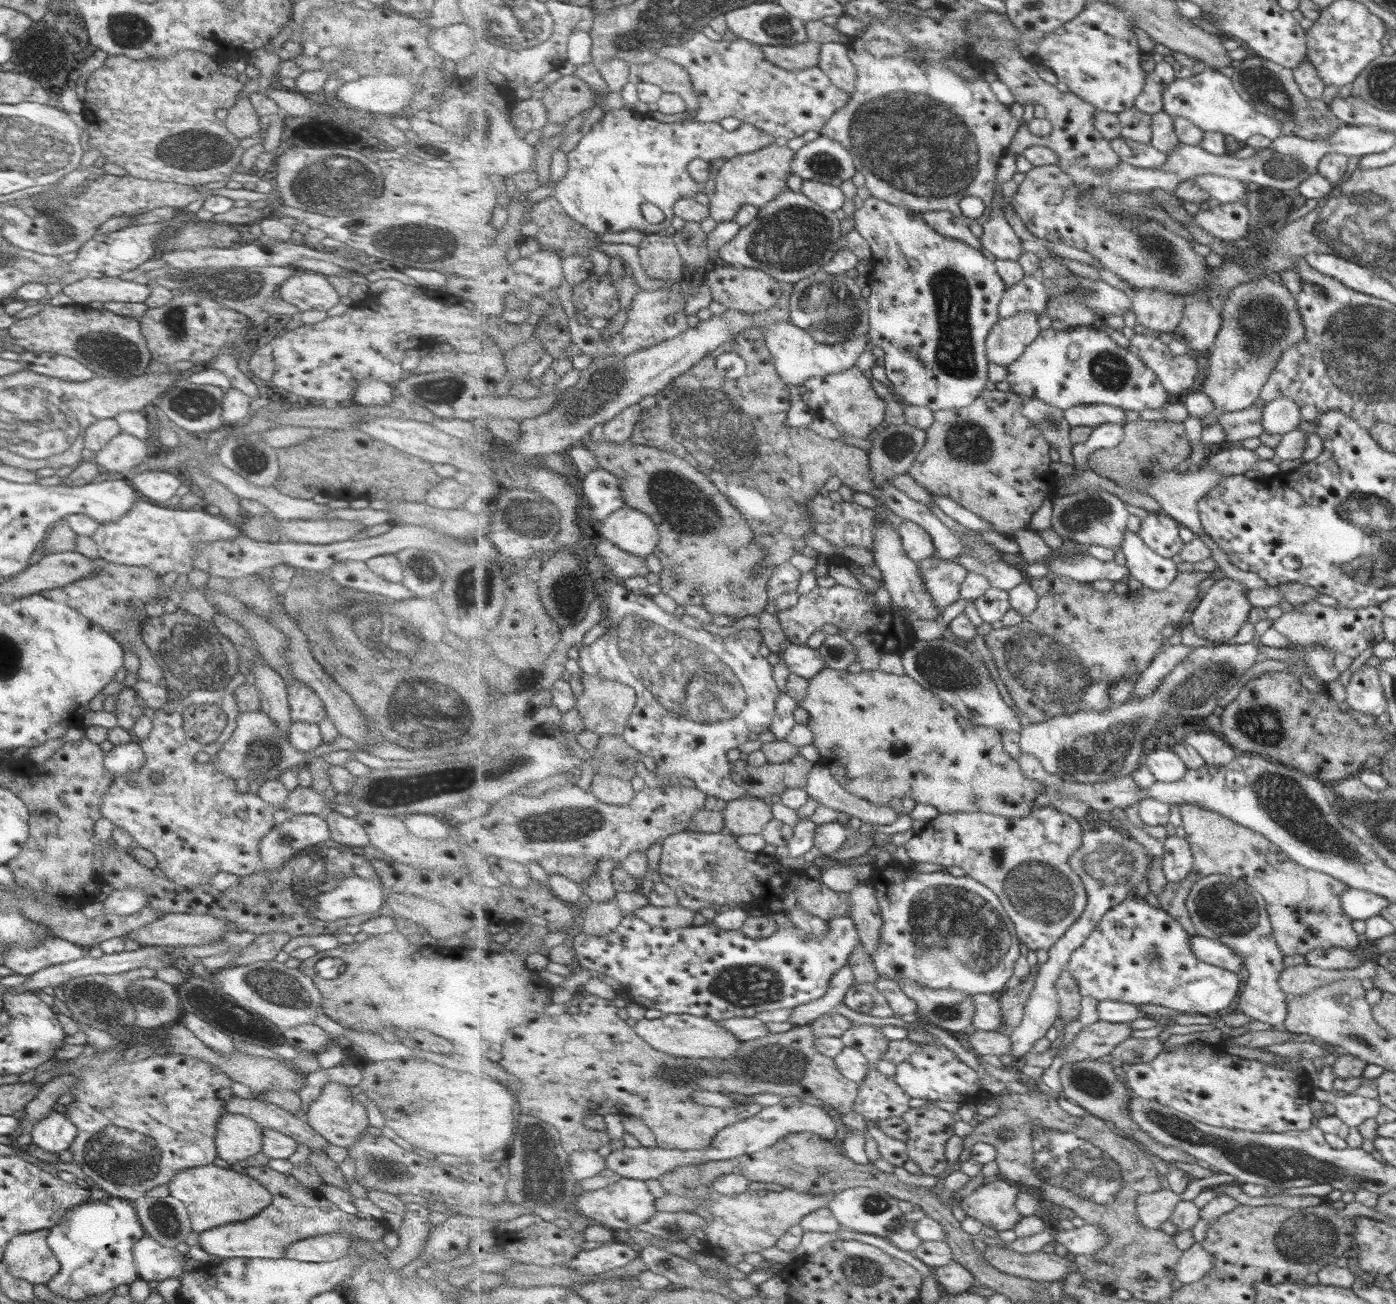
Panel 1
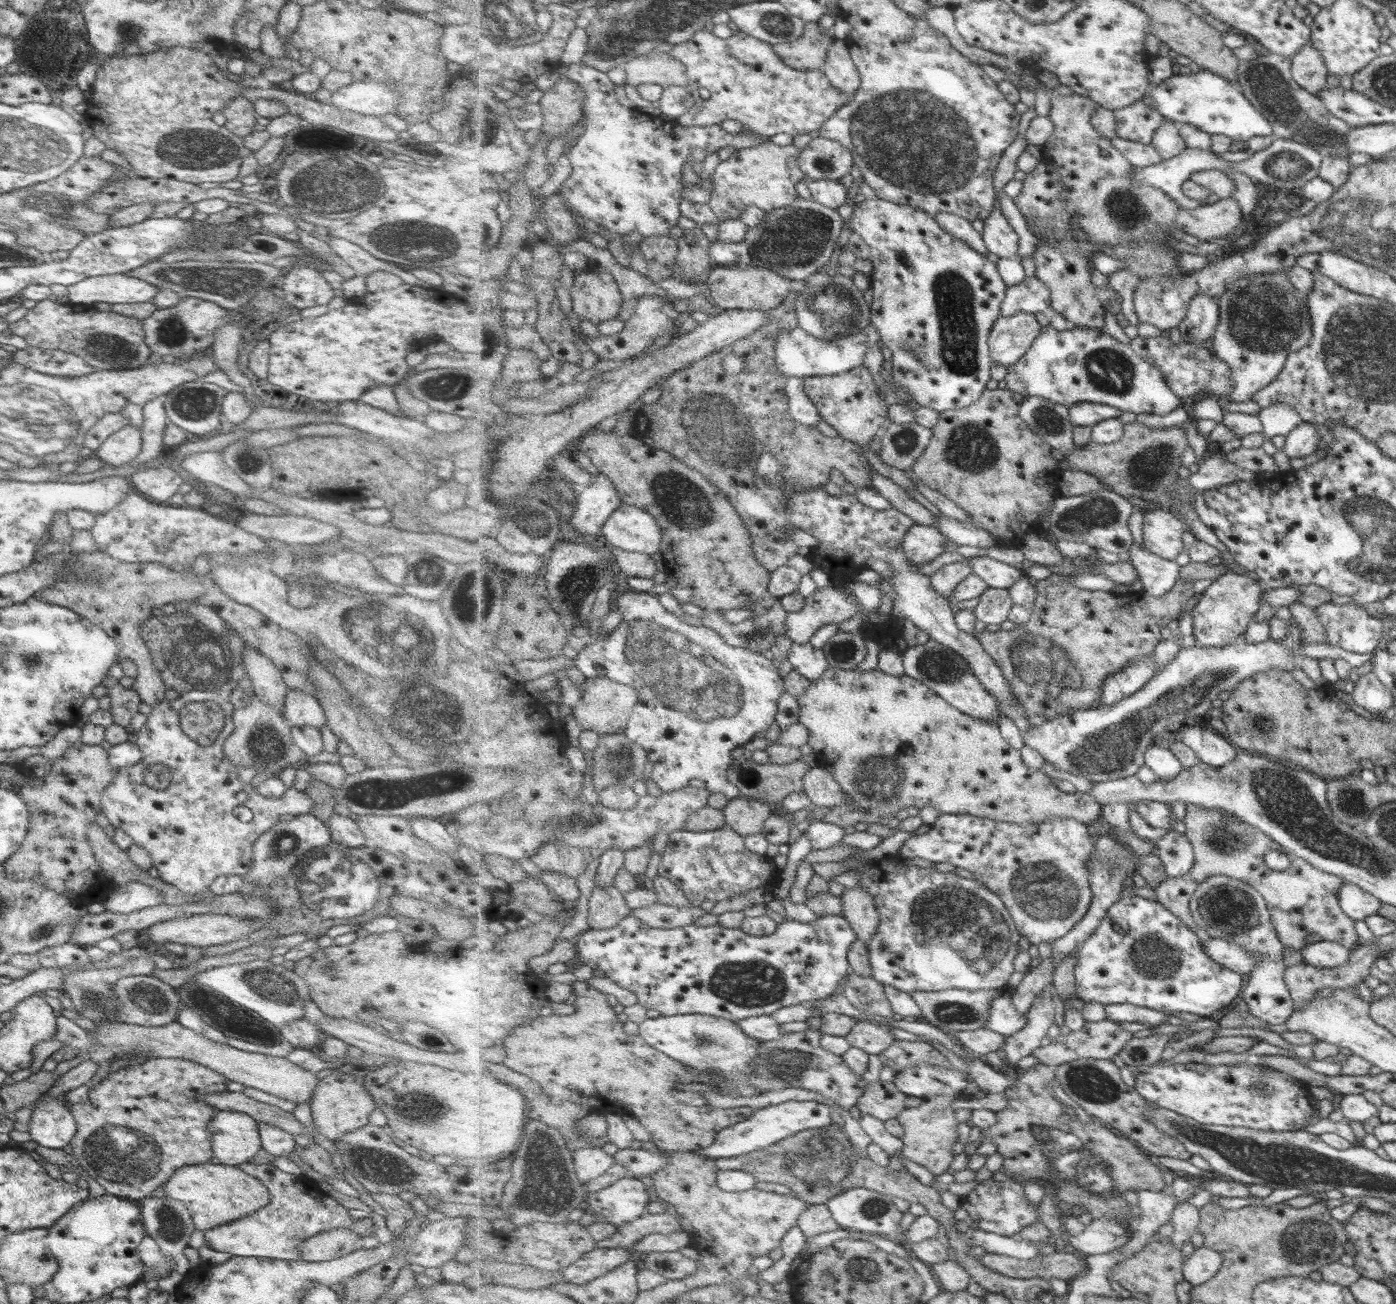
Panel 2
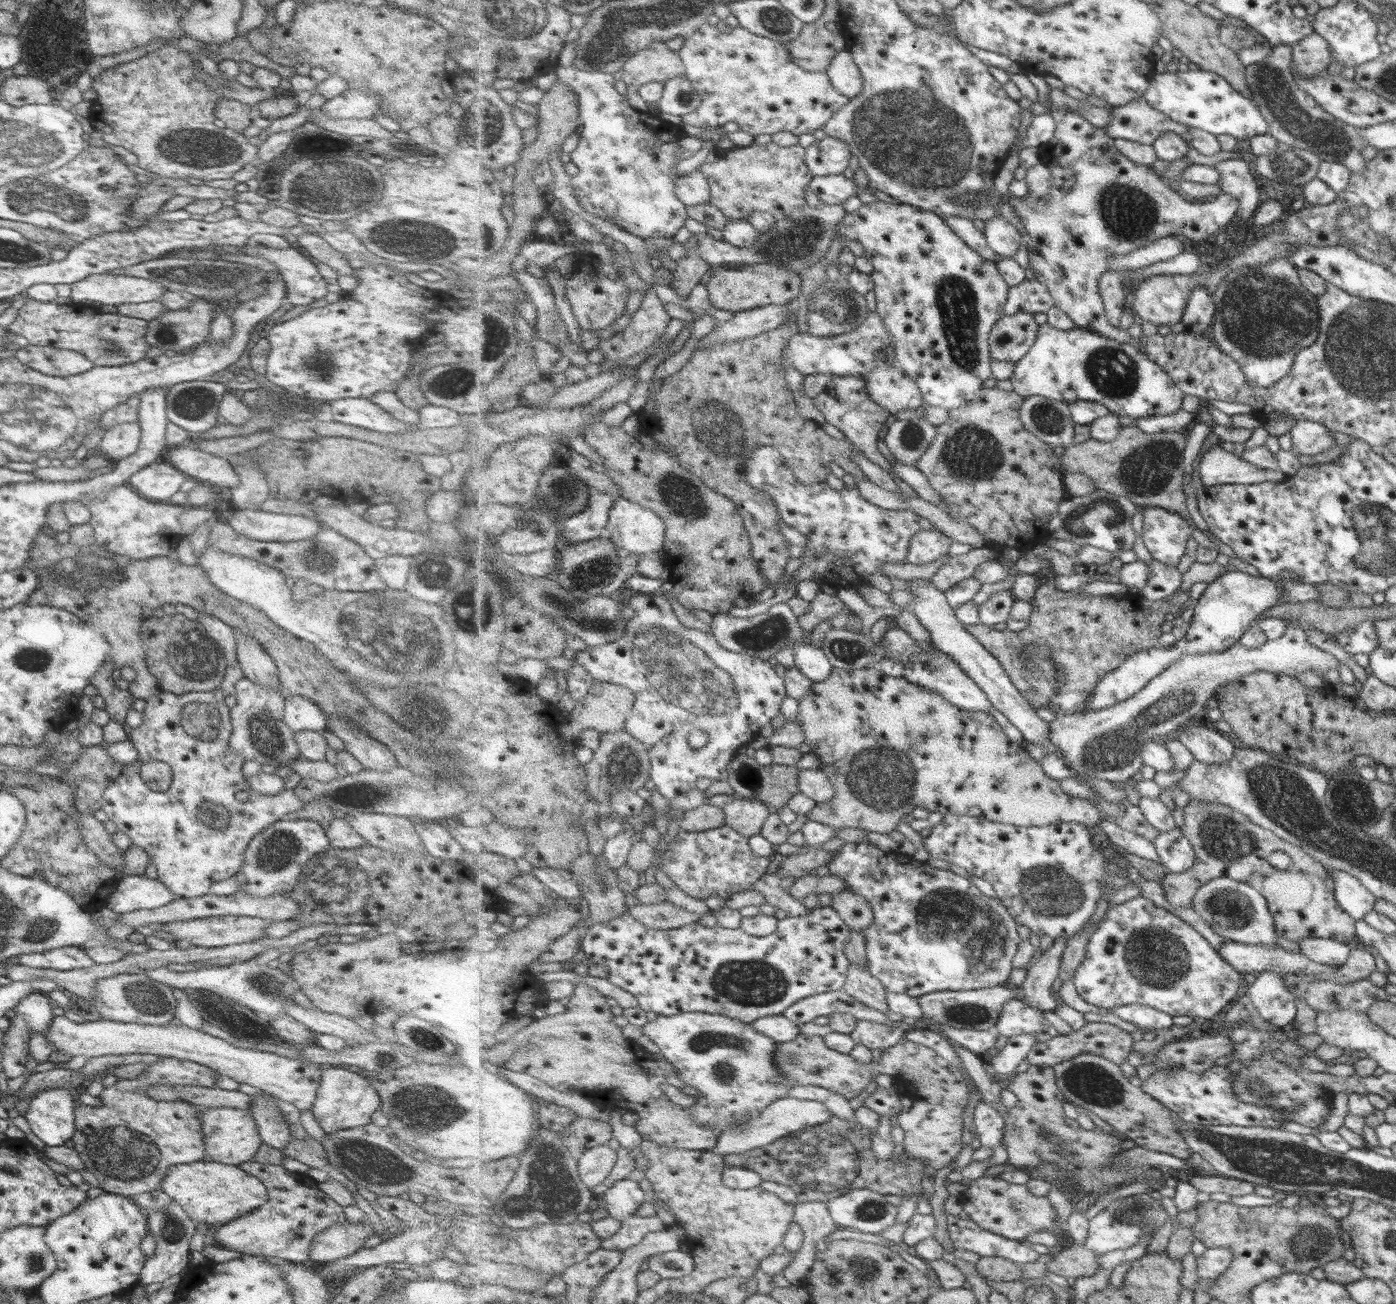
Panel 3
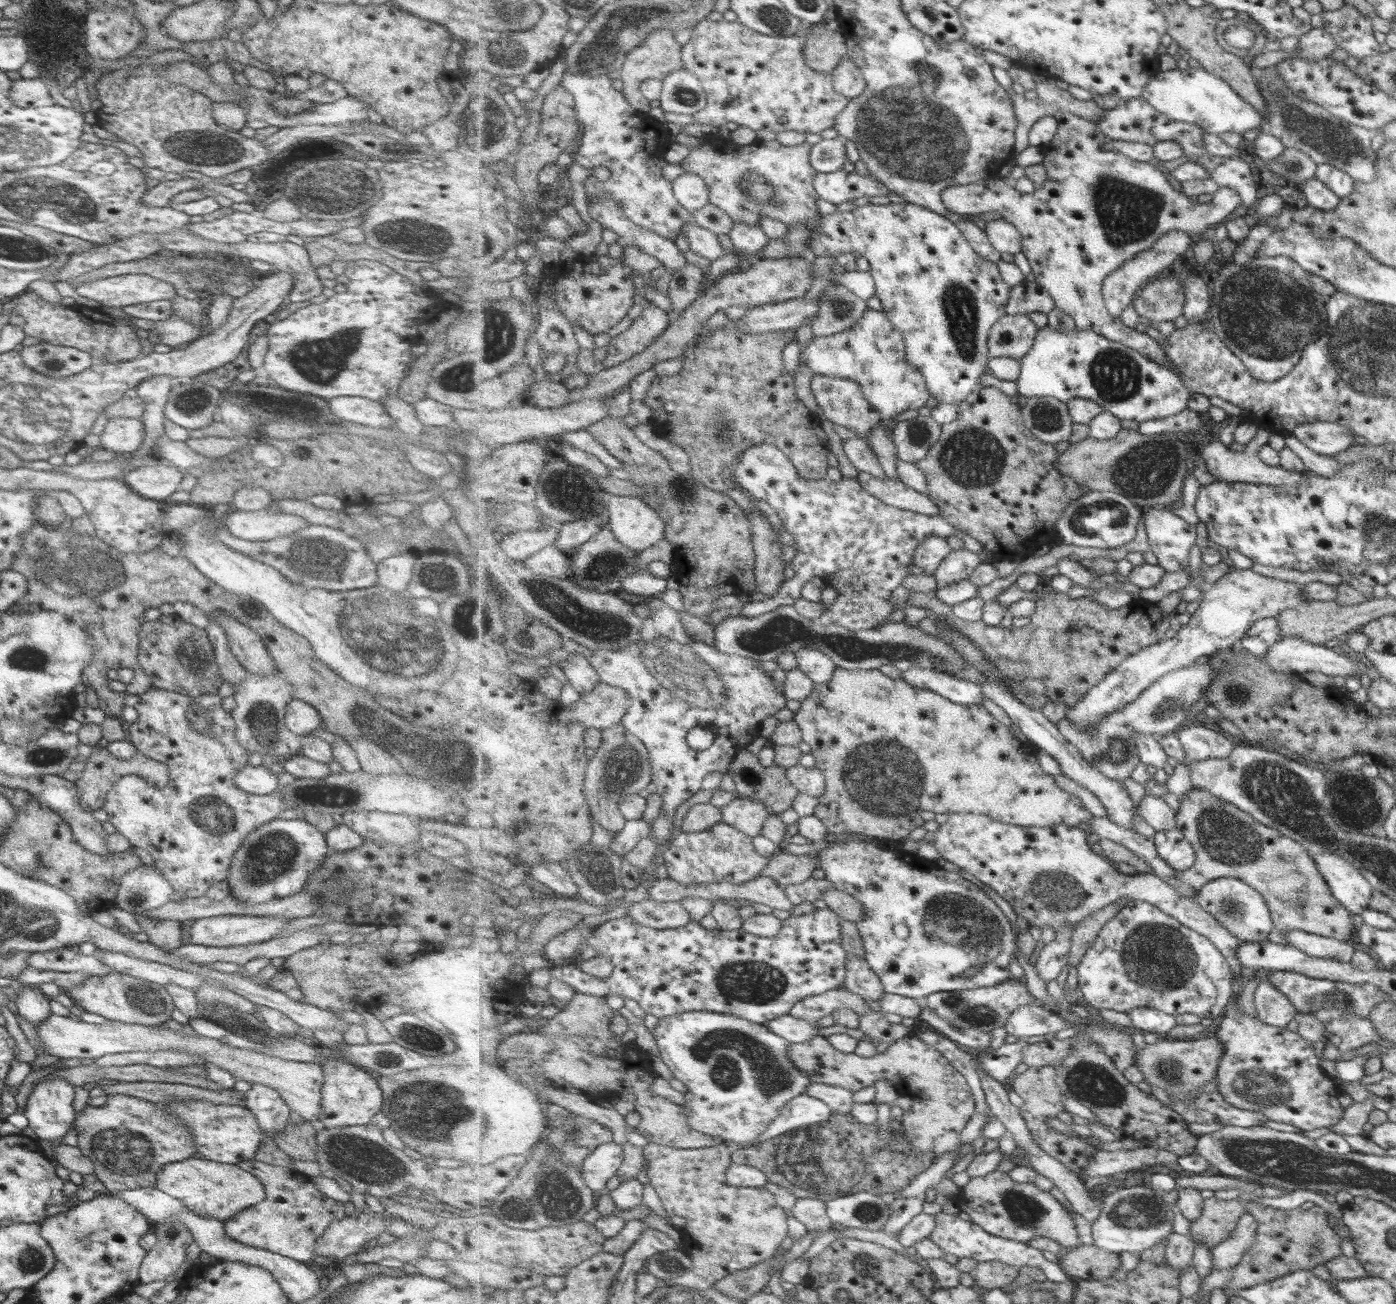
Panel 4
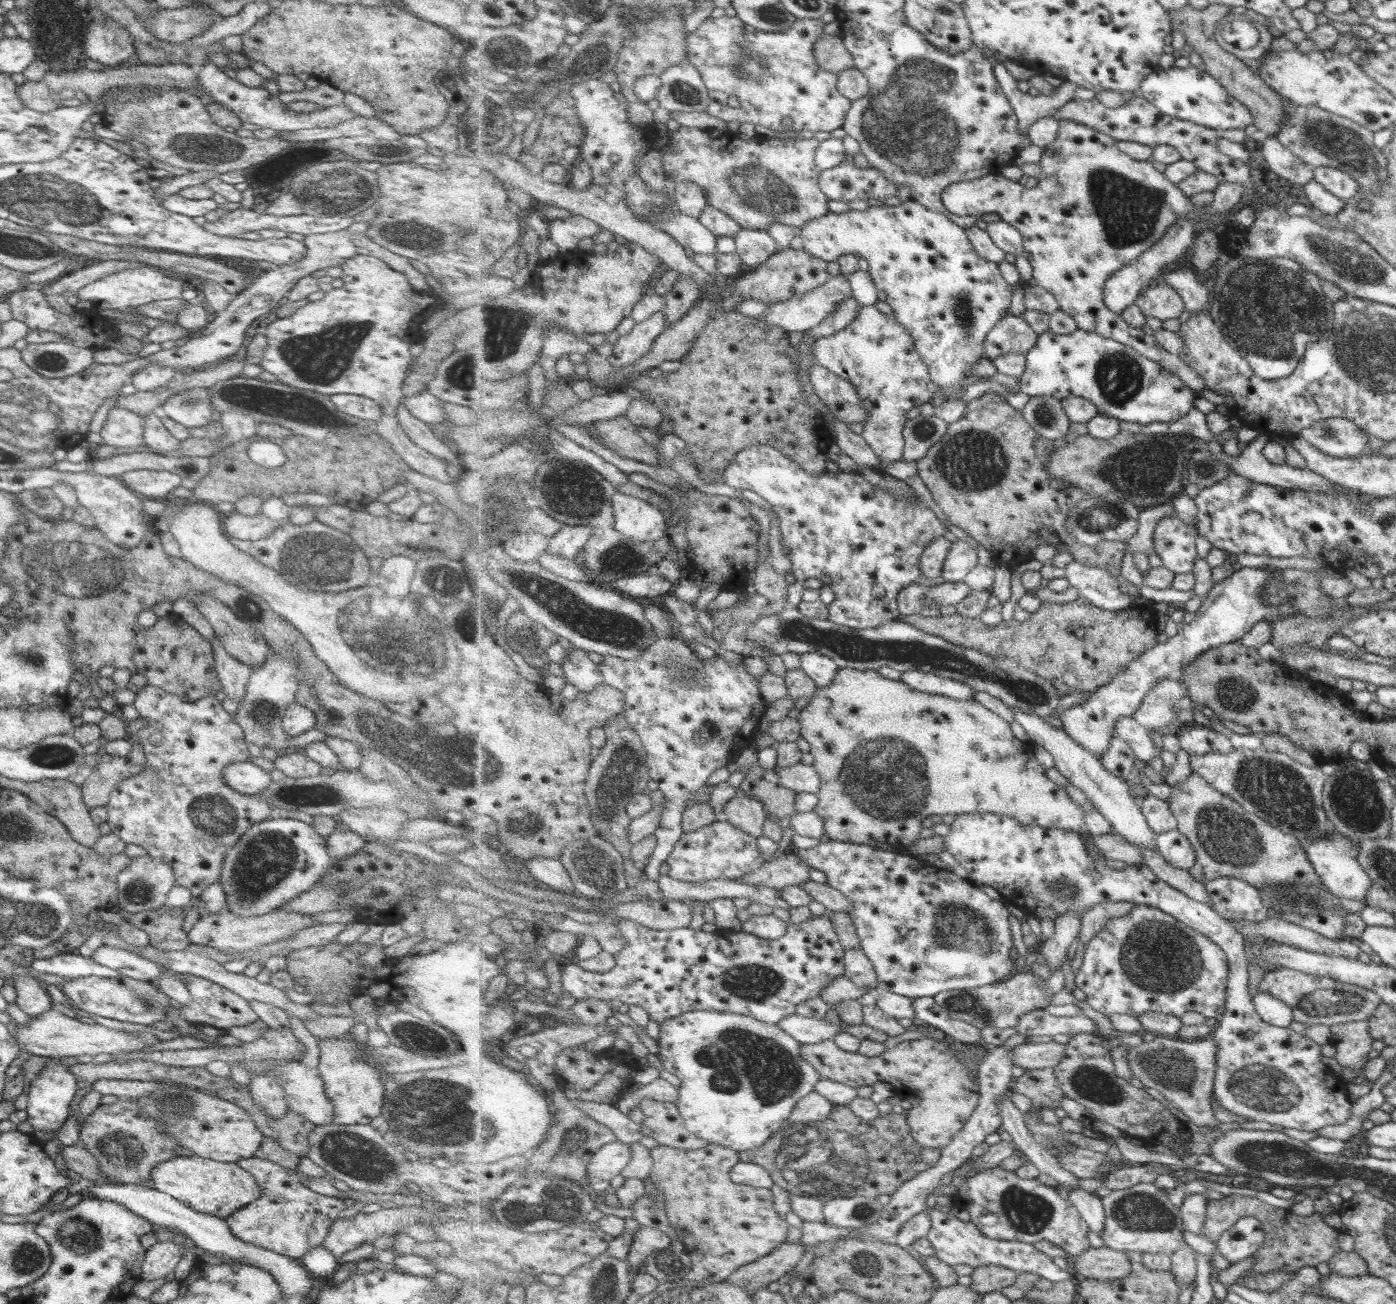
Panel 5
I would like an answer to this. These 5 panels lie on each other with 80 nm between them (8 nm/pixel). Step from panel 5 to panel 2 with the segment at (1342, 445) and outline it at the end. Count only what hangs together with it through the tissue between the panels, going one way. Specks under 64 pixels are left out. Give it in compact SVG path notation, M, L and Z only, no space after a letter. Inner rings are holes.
M1301 421L1285 436L1281 452L1287 458L1309 456L1317 451L1317 441L1320 434L1311 423Z

